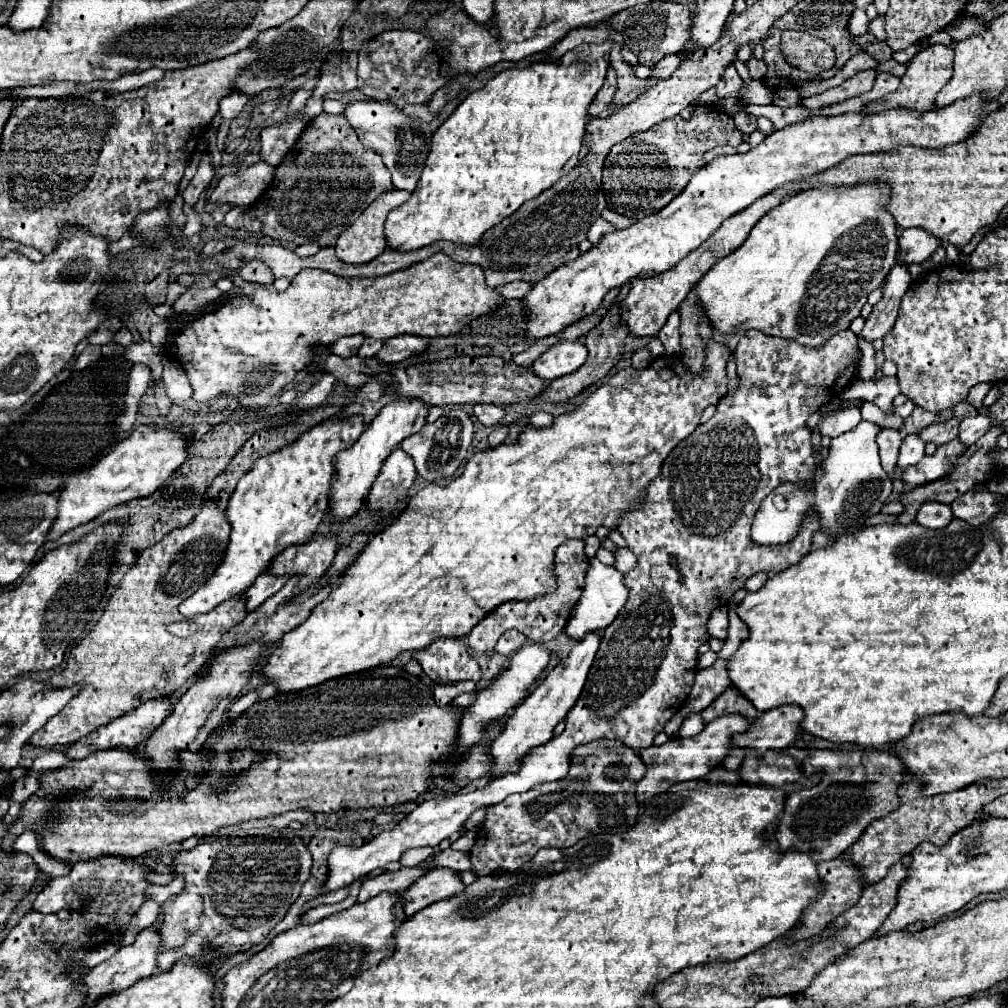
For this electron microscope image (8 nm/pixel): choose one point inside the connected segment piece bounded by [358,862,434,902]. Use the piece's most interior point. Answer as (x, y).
(394, 880)

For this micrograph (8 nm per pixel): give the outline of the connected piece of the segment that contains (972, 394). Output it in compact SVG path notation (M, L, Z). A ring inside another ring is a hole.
M976 384L976 386L970 388L966 400L968 400L974 408L980 408L980 406L982 406L982 400L984 400L984 396L986 396L988 390L990 390L990 384Z

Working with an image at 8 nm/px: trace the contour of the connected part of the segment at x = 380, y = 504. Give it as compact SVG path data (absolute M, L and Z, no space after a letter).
M394 448L394 452L384 460L376 484L368 494L370 506L374 510L382 508L382 512L396 512L400 504L406 504L414 478L416 468L412 458L402 448Z

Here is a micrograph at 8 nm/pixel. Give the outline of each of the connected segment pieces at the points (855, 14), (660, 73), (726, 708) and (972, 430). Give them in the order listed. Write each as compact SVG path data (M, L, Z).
M858 8L852 10L852 18L850 18L850 22L848 22L850 34L854 34L854 36L866 34L866 32L868 32L868 24L870 24L870 20L868 20L868 16L866 16L864 10L858 10Z
M668 54L668 56L664 56L664 58L656 64L656 68L652 70L652 76L654 76L654 78L668 78L680 64L682 64L682 56L678 56L678 54Z
M728 686L708 708L706 708L706 712L702 712L702 718L704 718L704 722L710 722L710 720L714 720L716 716L722 716L724 712L740 712L742 716L748 716L750 720L754 720L754 718L758 718L758 710L754 708L754 704L748 700L748 698L744 698L736 688L732 688L732 686Z
M976 414L976 416L970 416L970 418L964 418L960 422L960 440L962 444L968 444L972 446L978 438L982 438L988 430L992 428L992 420L988 416L982 416L982 414Z

